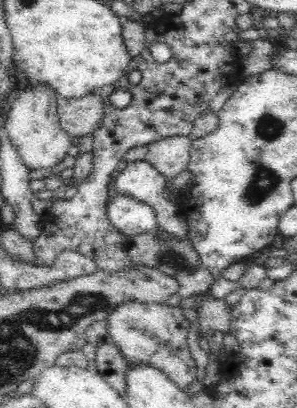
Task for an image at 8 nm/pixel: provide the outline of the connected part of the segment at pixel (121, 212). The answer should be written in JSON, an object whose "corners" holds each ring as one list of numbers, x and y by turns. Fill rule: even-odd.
{"corners":[[112,193,108,201,107,217,127,239,152,233,159,226,157,213,149,204,123,194]]}

